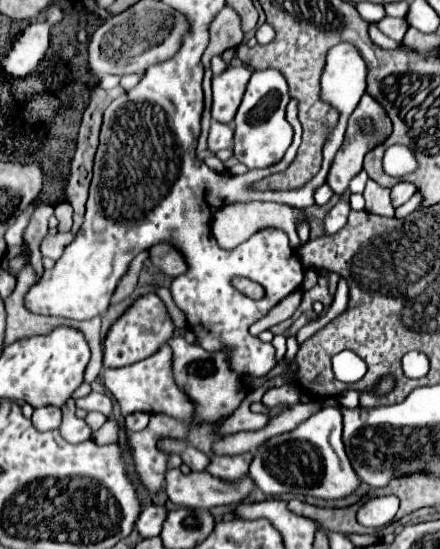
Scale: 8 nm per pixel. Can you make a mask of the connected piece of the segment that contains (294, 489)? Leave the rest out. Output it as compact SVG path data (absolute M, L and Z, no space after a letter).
M325 407L299 423L293 431L271 437L253 453L249 475L267 495L313 495L321 499L341 499L351 495L359 479L342 441L343 417L337 407Z

